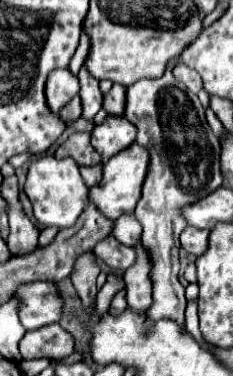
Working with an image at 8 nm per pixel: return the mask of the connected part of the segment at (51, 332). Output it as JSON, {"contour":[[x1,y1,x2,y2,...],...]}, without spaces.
{"contour":[[50,324,32,332,26,332,20,340,22,360,34,360,42,356,66,358,74,352,74,336,60,324]]}

